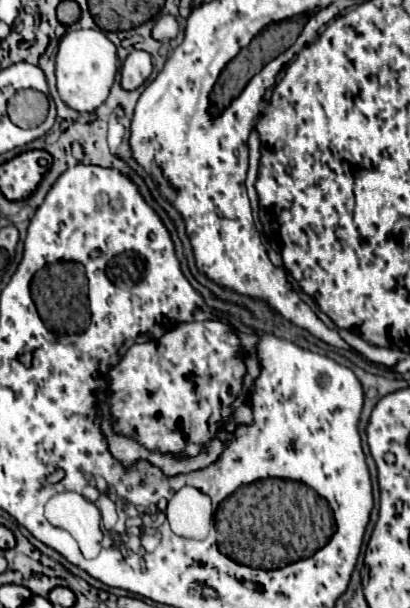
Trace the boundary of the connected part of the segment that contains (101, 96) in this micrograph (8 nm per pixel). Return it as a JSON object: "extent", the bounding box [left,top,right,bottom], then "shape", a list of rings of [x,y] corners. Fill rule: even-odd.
{"extent":[57,30,117,112],"shape":[[[71,30],[69,34],[61,38],[59,52],[57,52],[57,90],[59,90],[61,100],[69,108],[77,112],[95,112],[107,100],[115,74],[117,74],[117,48],[105,36],[103,30]]]}

